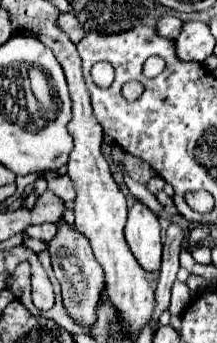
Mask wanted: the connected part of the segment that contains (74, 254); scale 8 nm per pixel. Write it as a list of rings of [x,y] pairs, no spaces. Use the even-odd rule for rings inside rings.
[[[60,219],[58,233],[48,243],[48,253],[50,253],[50,259],[52,259],[56,279],[62,287],[62,303],[64,303],[66,313],[70,313],[70,319],[76,321],[78,325],[94,327],[98,301],[100,301],[100,295],[104,291],[104,273],[102,273],[102,267],[98,265],[98,261],[92,255],[88,239],[82,233],[72,231],[70,225]]]

